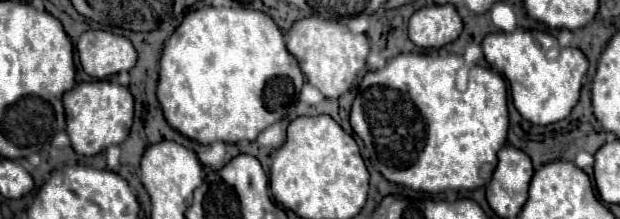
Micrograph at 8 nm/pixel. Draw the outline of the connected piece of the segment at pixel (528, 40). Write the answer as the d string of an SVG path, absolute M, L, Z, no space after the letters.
M515 29L511 33L491 33L481 43L483 55L509 83L513 105L523 119L535 125L549 125L565 119L579 101L581 81L589 61L577 47L559 47L551 33L535 29Z

